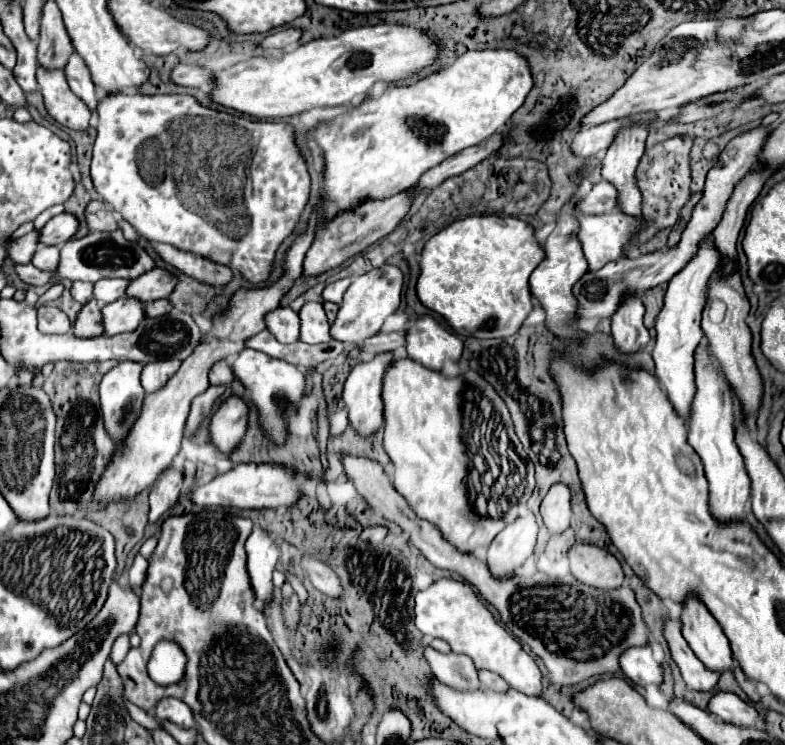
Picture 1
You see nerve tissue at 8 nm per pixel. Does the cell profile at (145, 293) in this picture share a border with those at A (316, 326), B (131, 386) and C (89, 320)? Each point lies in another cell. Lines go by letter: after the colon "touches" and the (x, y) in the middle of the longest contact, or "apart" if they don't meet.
A: apart
B: apart
C: apart

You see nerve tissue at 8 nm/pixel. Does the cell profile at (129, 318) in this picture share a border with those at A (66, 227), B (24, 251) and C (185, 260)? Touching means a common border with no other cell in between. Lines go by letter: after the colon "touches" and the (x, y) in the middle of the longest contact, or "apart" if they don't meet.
A: apart
B: apart
C: apart

